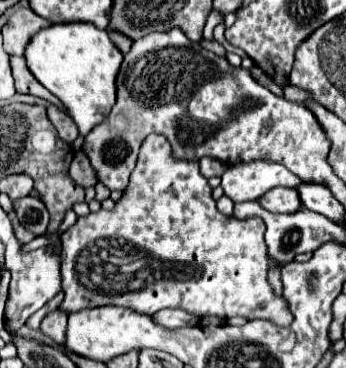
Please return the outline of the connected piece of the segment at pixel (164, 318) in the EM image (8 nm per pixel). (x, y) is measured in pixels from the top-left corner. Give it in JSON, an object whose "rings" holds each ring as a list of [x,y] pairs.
{"rings":[[[163,309],[163,311],[155,313],[153,317],[155,317],[155,321],[159,321],[159,325],[167,325],[169,329],[199,325],[199,317],[191,315],[191,313],[183,311],[183,309]]]}

